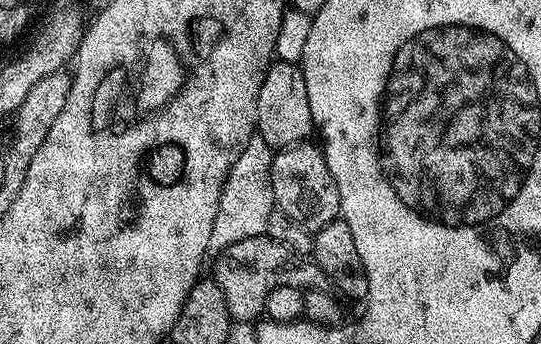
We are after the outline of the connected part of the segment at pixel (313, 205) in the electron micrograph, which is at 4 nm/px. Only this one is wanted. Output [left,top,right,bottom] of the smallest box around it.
[272,141,341,232]

